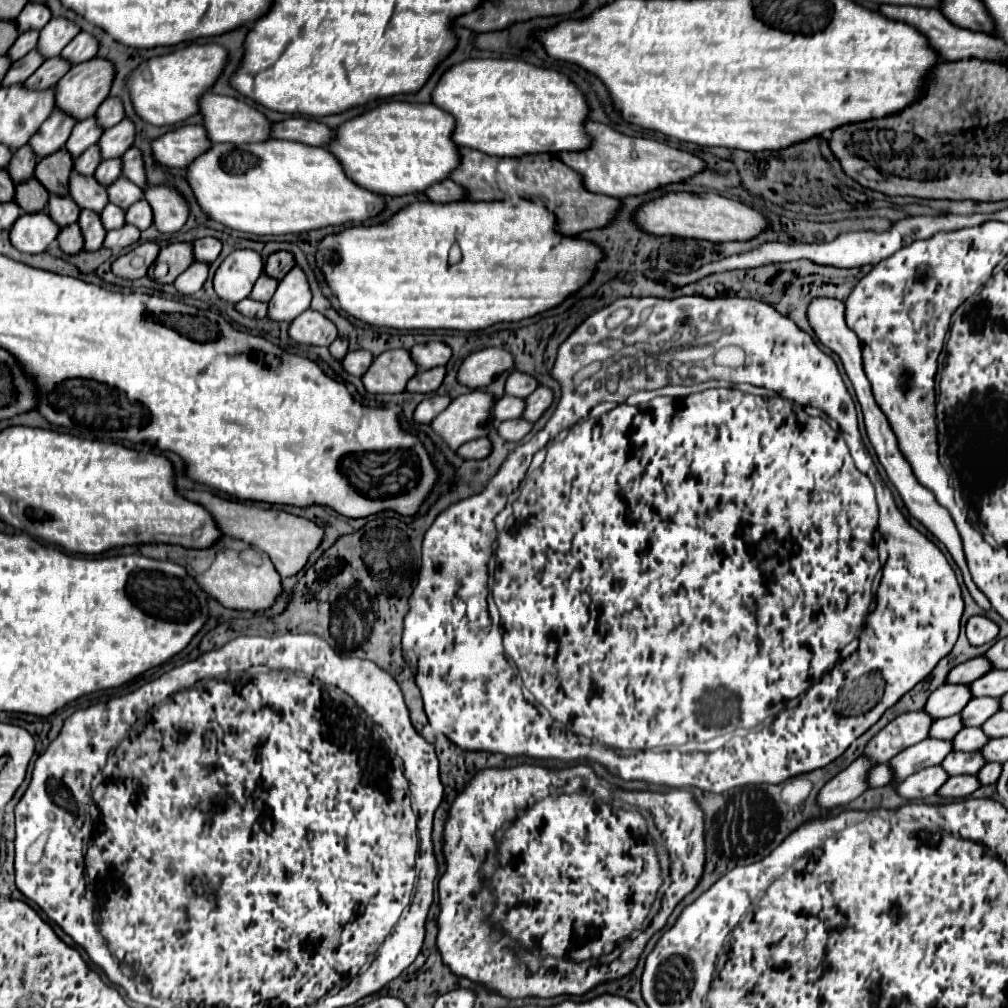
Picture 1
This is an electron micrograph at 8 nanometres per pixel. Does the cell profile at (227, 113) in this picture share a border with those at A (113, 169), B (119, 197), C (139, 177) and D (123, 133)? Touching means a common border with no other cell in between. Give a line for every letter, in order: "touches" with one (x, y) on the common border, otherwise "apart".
A: apart
B: apart
C: apart
D: apart

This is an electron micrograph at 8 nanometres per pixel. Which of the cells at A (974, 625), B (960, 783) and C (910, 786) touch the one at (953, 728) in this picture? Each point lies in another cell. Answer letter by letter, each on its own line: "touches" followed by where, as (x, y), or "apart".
A: apart
B: apart
C: apart

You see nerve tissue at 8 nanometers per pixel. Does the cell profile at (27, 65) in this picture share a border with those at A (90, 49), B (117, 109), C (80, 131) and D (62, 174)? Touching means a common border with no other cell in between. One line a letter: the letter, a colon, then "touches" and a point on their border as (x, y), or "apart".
A: apart
B: apart
C: apart
D: apart

